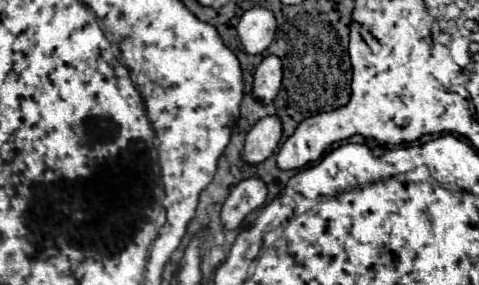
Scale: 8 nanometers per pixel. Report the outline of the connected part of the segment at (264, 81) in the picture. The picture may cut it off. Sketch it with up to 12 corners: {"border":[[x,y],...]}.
{"border":[[265,56],[253,76],[253,98],[271,104],[281,84],[281,60]]}

